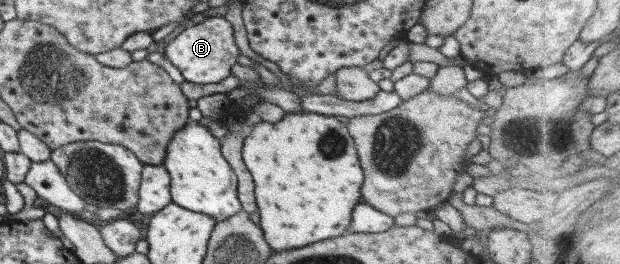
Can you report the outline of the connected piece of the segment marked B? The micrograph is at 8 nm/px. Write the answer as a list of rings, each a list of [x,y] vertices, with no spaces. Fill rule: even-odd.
[[[223,16],[205,17],[197,24],[190,24],[164,46],[163,55],[180,71],[184,81],[194,84],[220,82],[230,75],[239,51],[232,38],[232,25]]]

